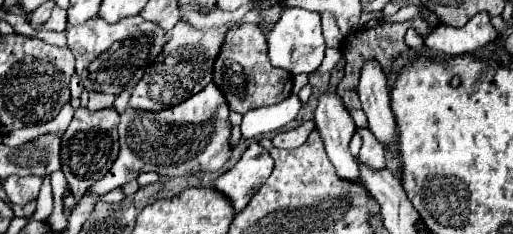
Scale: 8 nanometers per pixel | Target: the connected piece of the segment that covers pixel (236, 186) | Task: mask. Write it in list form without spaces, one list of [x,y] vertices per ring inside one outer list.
[[[252,141],[240,161],[230,171],[222,173],[214,187],[234,203],[236,211],[240,211],[248,205],[254,189],[258,189],[258,185],[270,177],[272,165],[274,161],[270,153],[258,141]]]

